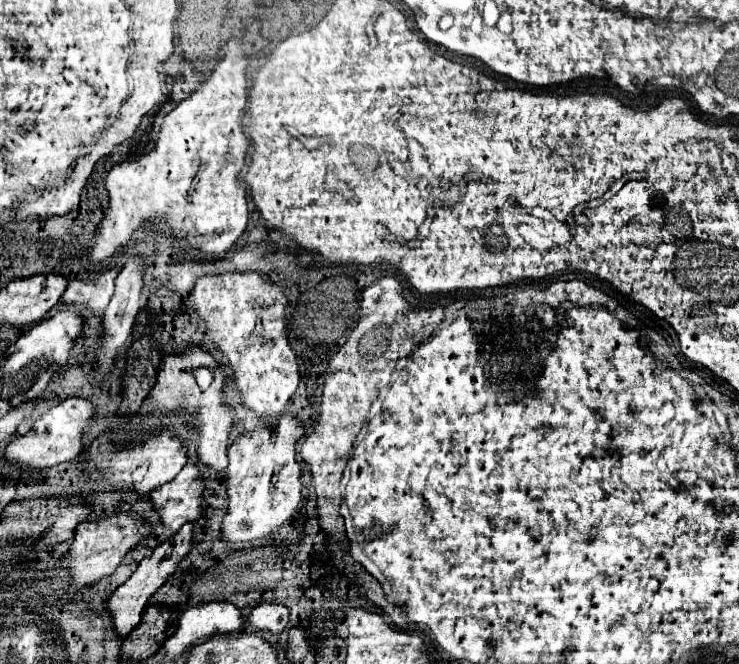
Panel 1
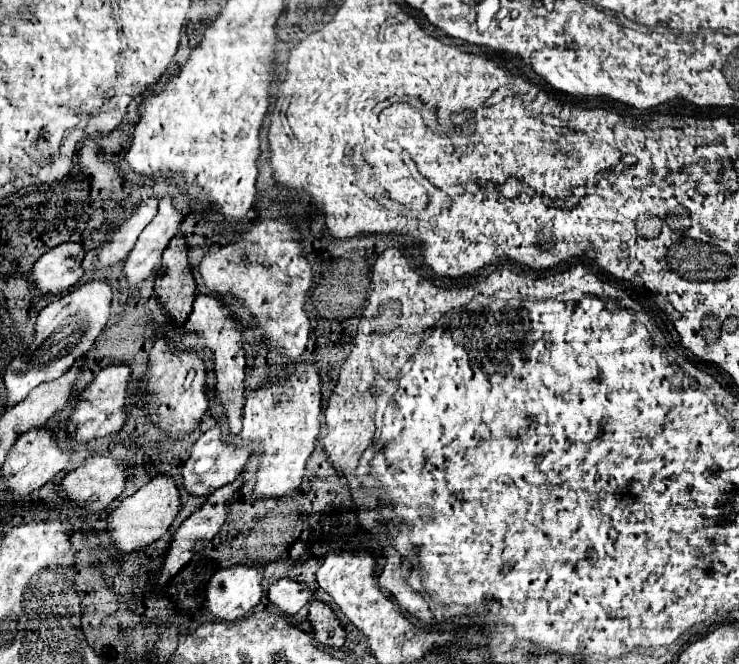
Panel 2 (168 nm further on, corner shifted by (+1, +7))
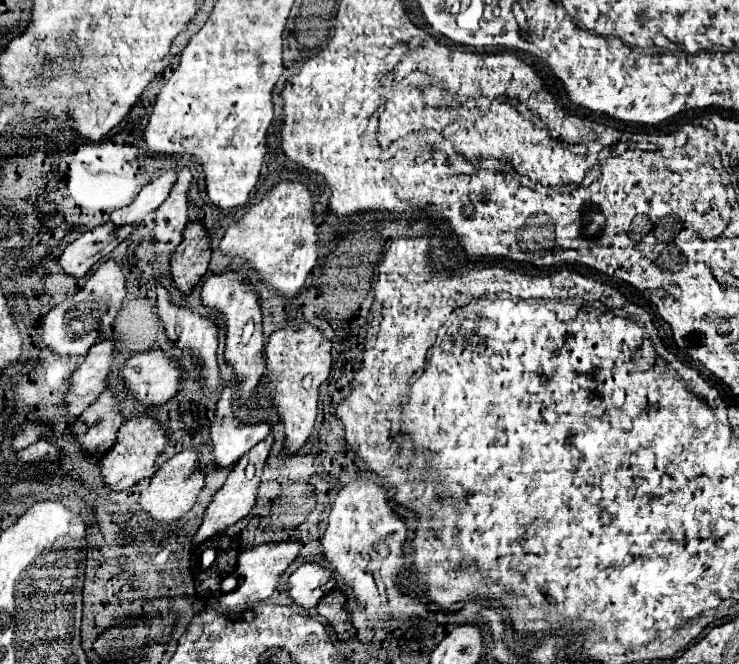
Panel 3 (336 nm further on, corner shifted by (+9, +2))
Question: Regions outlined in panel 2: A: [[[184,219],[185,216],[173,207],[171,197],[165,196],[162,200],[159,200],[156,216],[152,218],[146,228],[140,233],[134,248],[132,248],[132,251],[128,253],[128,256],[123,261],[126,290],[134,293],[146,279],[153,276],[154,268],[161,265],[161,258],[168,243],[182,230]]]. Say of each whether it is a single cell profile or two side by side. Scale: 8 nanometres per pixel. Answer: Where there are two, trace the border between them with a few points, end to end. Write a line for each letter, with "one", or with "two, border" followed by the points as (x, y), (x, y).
A: one

